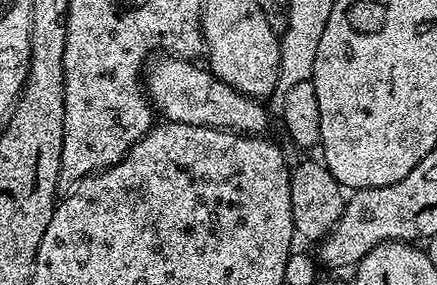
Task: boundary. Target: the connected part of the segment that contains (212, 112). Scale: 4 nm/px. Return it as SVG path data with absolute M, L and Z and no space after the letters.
M161 55L146 68L146 91L149 101L165 121L190 126L222 128L241 134L267 133L270 112L259 99L244 96L238 90L226 86L207 67L199 68L196 62L178 56Z

